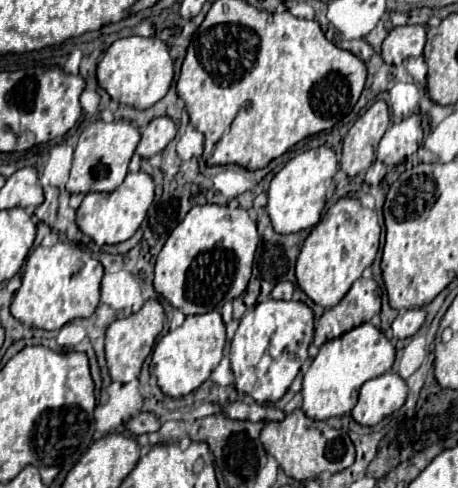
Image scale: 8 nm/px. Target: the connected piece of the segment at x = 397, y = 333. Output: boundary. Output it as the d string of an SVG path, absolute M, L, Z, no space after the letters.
M410 308L410 310L402 310L396 320L392 322L392 332L394 338L410 338L412 334L418 332L418 328L424 324L426 312L424 308Z

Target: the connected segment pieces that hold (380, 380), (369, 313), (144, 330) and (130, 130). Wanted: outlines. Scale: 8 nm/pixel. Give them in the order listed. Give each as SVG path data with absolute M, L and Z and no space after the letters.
M386 372L362 384L358 402L352 410L352 418L362 426L376 426L380 420L396 412L408 396L406 382L394 374Z
M358 278L346 292L342 302L336 308L326 310L318 320L314 330L314 346L322 346L326 340L336 338L362 322L368 322L378 312L380 312L378 284L374 280Z
M156 298L148 300L136 314L130 314L128 318L122 318L122 320L114 320L108 326L108 330L106 330L106 364L108 364L108 372L110 372L112 380L130 382L130 380L138 378L140 368L142 368L146 356L152 352L154 340L162 332L162 328L164 328L164 308Z
M96 120L88 128L84 128L84 132L78 140L66 190L72 194L116 190L126 178L128 164L130 164L130 158L138 146L138 142L140 142L140 132L138 132L138 128L132 126L130 120L116 120L116 122Z

